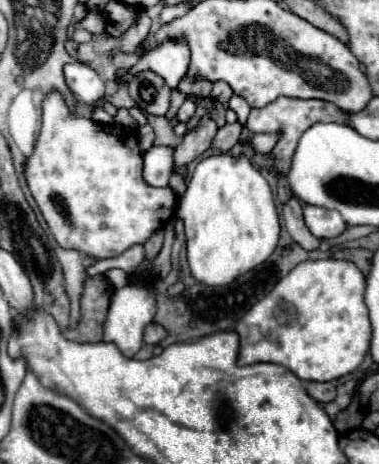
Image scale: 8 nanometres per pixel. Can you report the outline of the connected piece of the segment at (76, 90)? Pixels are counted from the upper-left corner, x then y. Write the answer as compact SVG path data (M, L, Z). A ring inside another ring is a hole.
M89 62L65 64L65 80L81 104L95 106L105 94L103 78Z

